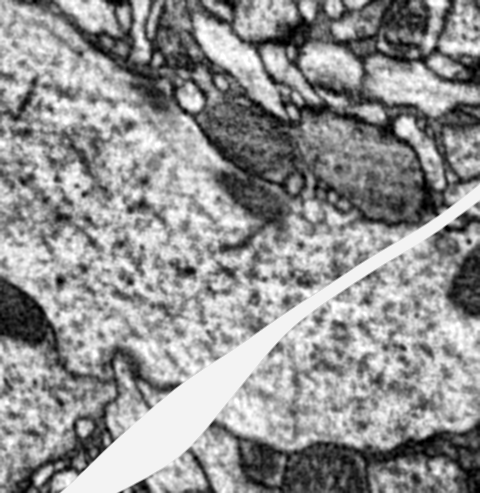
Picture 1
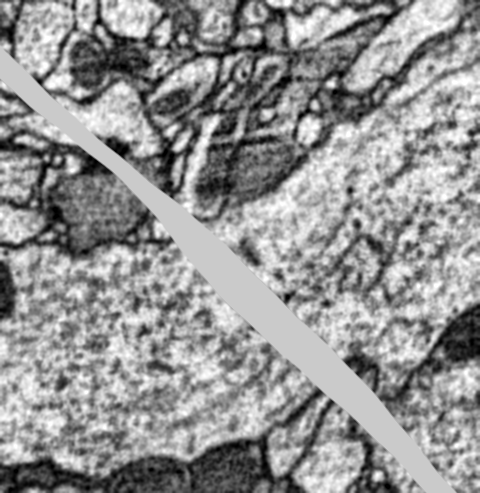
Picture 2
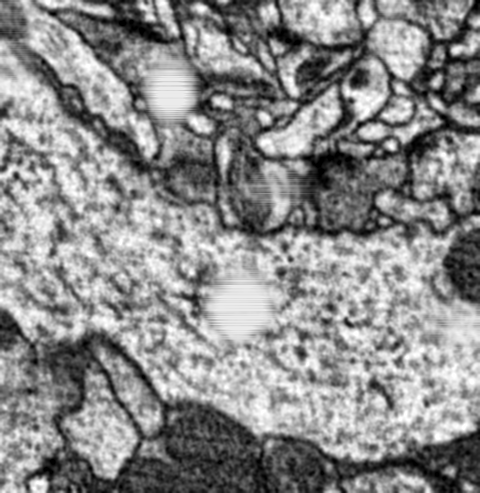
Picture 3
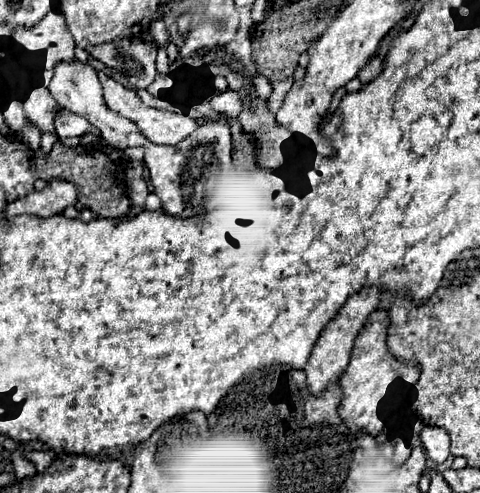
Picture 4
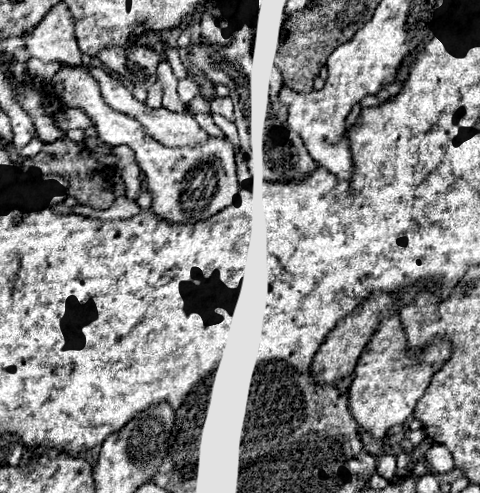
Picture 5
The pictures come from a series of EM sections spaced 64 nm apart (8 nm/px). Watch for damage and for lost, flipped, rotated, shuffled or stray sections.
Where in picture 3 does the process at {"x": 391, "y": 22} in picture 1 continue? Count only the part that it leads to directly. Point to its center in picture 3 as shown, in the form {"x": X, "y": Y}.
{"x": 366, "y": 85}

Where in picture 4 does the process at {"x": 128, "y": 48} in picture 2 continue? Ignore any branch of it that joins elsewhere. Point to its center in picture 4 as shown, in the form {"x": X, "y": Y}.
{"x": 136, "y": 58}

